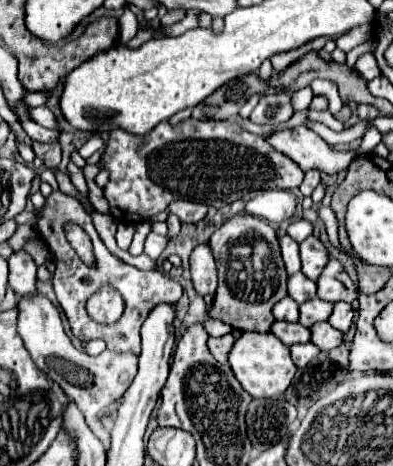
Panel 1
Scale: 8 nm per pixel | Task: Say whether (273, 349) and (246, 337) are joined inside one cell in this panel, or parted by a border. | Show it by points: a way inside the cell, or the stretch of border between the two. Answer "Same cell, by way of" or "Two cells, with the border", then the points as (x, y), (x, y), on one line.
Same cell, by way of (260, 341)

